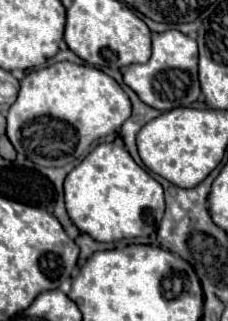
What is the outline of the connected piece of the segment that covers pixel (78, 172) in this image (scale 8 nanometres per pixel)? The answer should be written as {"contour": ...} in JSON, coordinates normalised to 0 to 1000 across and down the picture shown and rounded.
{"contour":[[[504,433],[496,445],[434,445],[285,551],[285,645],[355,726],[478,757],[680,726],[715,682],[724,626],[715,583],[583,502],[539,439]]]}

